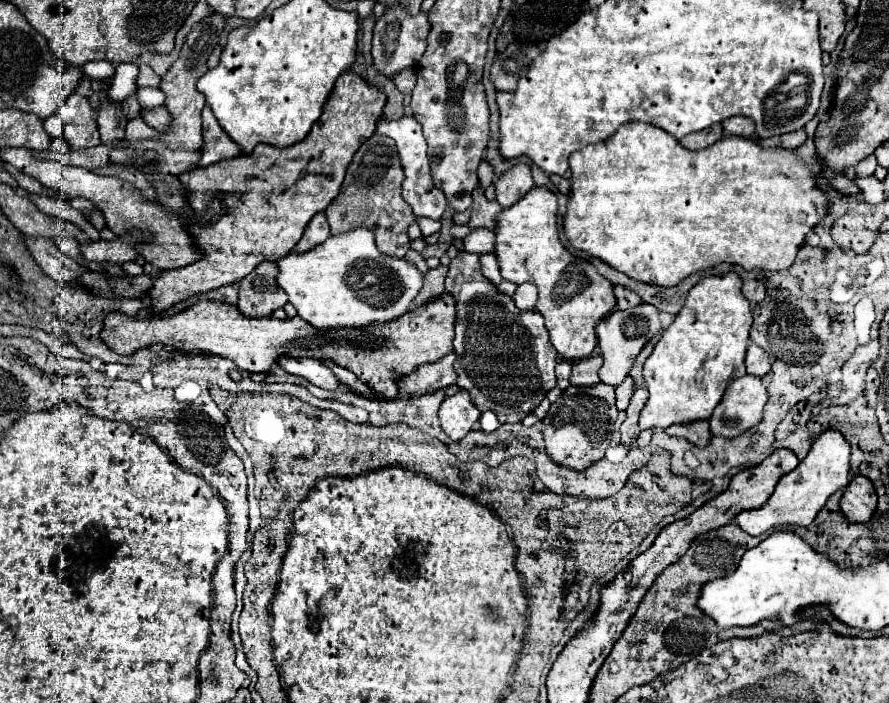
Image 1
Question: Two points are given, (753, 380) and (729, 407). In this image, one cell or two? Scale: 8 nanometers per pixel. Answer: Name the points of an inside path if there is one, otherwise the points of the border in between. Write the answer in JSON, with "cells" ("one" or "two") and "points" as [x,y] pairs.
{"cells":"one","points":[[739,398]]}

